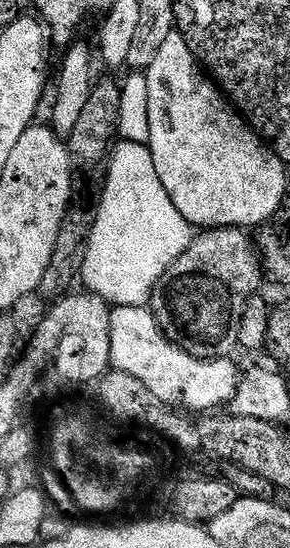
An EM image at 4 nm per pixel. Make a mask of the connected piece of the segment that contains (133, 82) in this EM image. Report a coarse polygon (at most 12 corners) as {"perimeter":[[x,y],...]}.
{"perimeter":[[143,72],[81,275],[112,307],[147,306],[189,248],[147,145]]}

